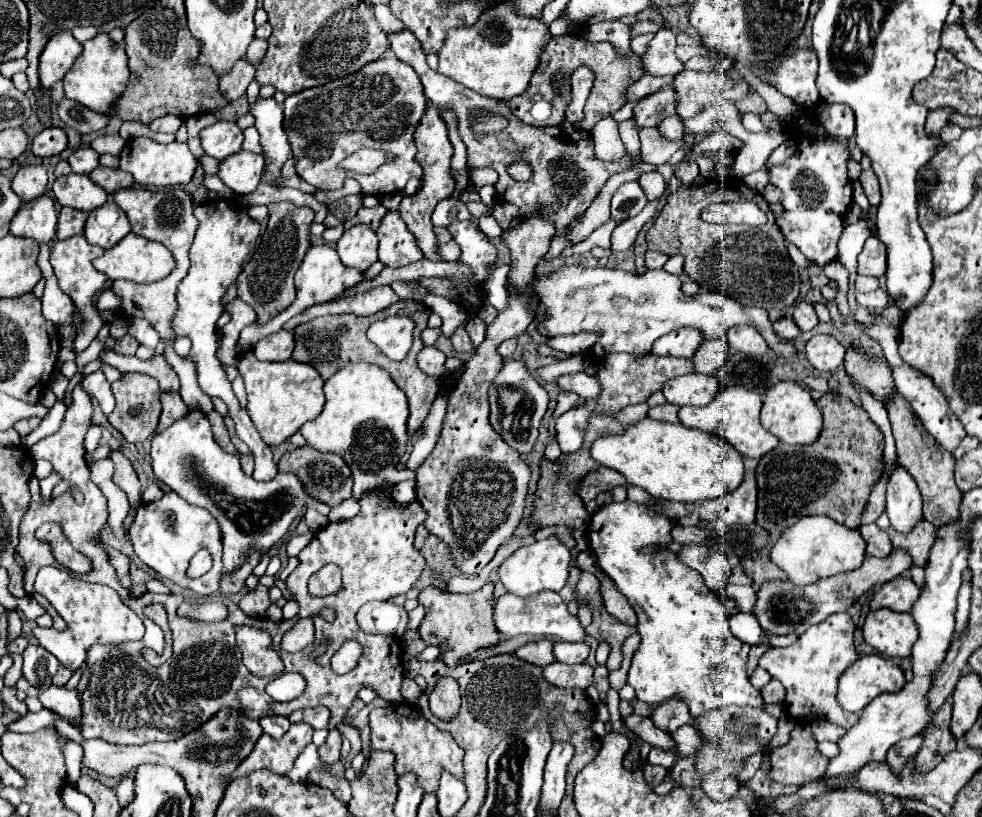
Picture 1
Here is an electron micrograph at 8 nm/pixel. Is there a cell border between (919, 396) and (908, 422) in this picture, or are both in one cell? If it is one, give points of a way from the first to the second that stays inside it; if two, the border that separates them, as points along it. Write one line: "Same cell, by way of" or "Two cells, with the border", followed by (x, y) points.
Two cells, with the border (896, 389), (911, 403), (913, 410), (917, 413), (926, 431), (937, 440), (941, 448), (952, 453)

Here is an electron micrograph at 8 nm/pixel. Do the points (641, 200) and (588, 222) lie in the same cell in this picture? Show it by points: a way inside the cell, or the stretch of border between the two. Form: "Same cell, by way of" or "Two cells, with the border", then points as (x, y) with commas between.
Two cells, with the border (611, 204), (611, 218)

